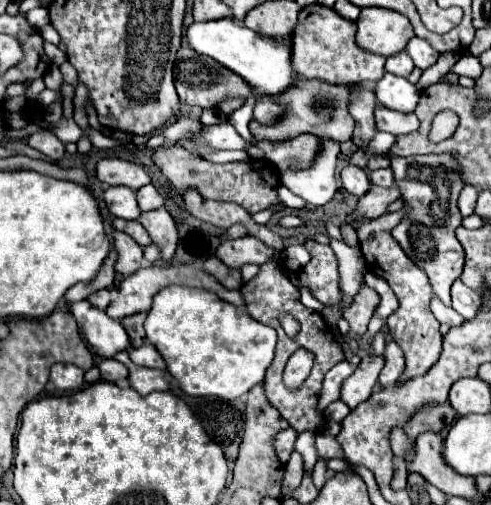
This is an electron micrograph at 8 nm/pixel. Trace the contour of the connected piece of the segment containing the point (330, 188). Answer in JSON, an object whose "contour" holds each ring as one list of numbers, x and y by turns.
{"contour":[[332,140,322,142,322,154,310,170,284,174,280,182,296,196,304,198,312,206,324,206,336,192,336,156,340,146]]}

